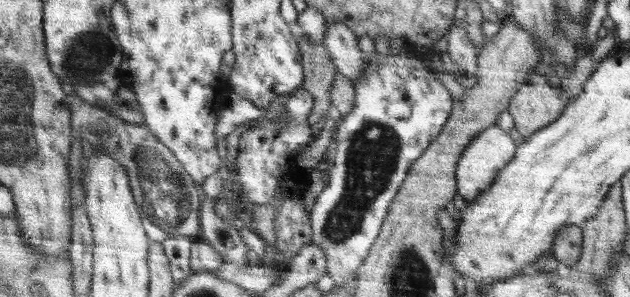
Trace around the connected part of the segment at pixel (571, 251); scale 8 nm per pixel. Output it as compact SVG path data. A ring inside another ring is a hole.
M563 226L551 242L551 254L557 258L563 266L575 266L581 256L581 244L583 244L583 232L579 226Z

